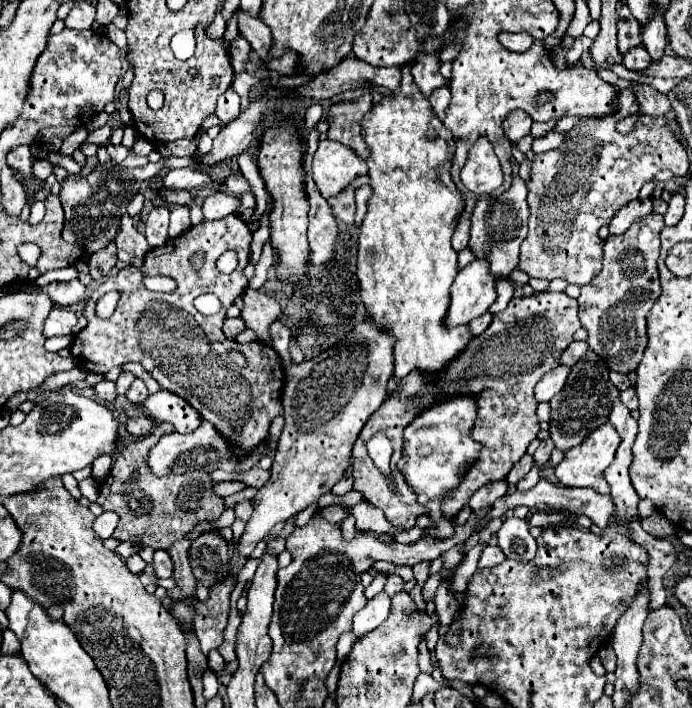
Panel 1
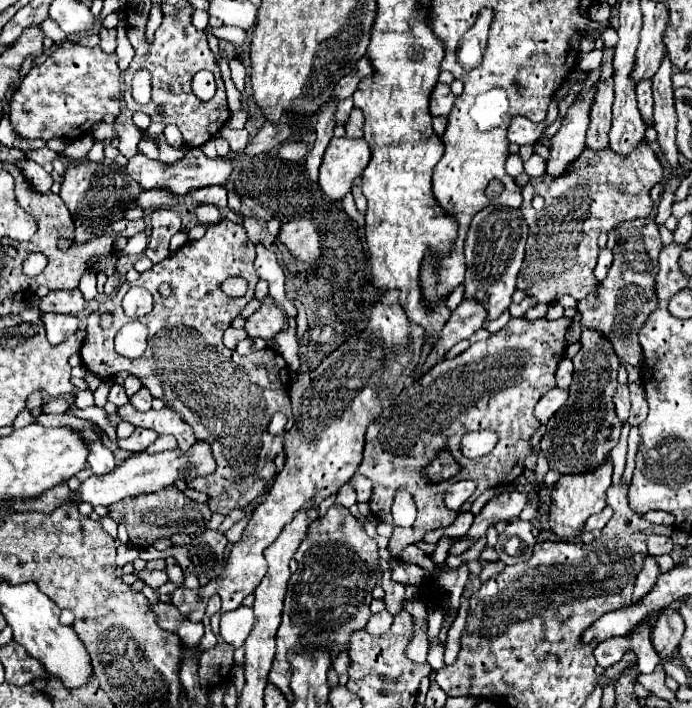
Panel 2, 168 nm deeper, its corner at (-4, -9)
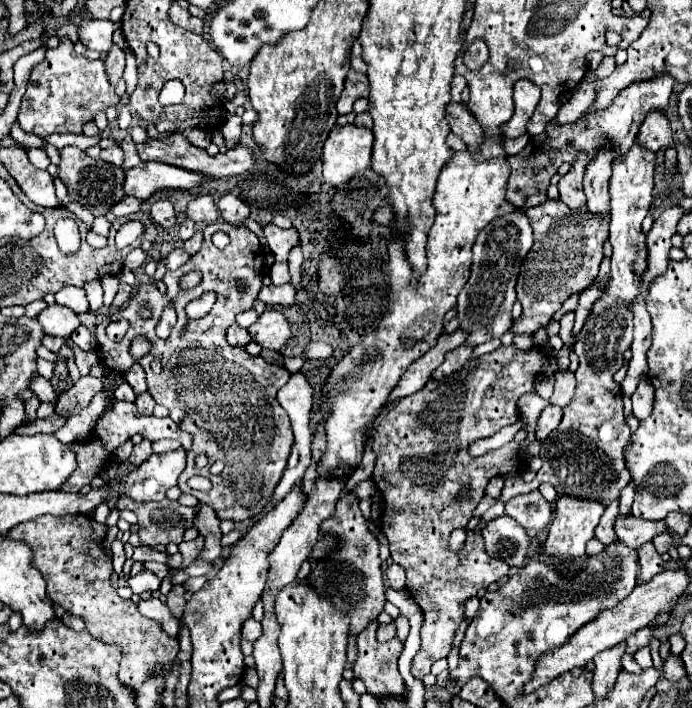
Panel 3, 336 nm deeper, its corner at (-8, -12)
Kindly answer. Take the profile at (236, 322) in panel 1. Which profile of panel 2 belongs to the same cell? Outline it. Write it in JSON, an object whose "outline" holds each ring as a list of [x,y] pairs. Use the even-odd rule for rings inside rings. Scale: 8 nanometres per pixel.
{"outline":[[[230,327],[226,333],[224,333],[224,345],[230,347],[230,349],[236,349],[236,343],[246,339],[246,331],[244,329],[234,329]]]}

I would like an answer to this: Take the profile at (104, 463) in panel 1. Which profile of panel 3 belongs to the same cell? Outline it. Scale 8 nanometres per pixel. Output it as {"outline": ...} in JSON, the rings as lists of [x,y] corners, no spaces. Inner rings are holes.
{"outline":[[[38,374],[32,376],[32,384],[30,384],[28,388],[38,396],[40,402],[50,402],[50,400],[54,400],[54,396],[56,396],[54,386],[50,384],[50,380],[46,380],[46,378],[38,376]]]}

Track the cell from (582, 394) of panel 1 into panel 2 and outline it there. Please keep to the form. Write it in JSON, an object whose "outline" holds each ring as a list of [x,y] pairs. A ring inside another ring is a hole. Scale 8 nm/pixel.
{"outline":[[[592,329],[582,331],[582,349],[576,353],[574,361],[574,379],[570,385],[570,397],[564,403],[564,409],[552,417],[546,425],[544,439],[550,445],[552,453],[544,453],[550,469],[556,469],[560,473],[584,473],[590,469],[596,469],[608,453],[616,447],[622,431],[622,423],[616,417],[612,397],[616,393],[618,381],[616,373],[620,367],[620,361],[612,349],[612,345]]]}

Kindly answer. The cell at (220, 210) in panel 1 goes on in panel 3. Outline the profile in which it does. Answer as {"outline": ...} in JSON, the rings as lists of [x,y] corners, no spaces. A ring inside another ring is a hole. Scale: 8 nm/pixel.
{"outline":[[[198,196],[198,198],[190,200],[188,208],[186,208],[186,216],[190,220],[194,220],[198,226],[214,224],[220,218],[218,208],[216,208],[212,196]]]}

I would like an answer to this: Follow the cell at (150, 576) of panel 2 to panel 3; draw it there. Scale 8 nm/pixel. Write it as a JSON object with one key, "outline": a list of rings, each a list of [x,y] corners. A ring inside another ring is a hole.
{"outline":[[[142,568],[136,576],[128,578],[128,586],[132,588],[134,594],[142,594],[142,592],[156,592],[160,588],[160,578],[156,574],[152,574],[150,570]]]}

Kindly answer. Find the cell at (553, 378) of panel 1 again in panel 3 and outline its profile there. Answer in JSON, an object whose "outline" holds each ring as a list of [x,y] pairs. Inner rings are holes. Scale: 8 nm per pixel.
{"outline":[[[546,406],[540,414],[540,420],[538,420],[538,426],[536,426],[536,440],[538,442],[544,442],[550,432],[554,432],[558,428],[562,420],[562,408],[556,408],[556,406]]]}

